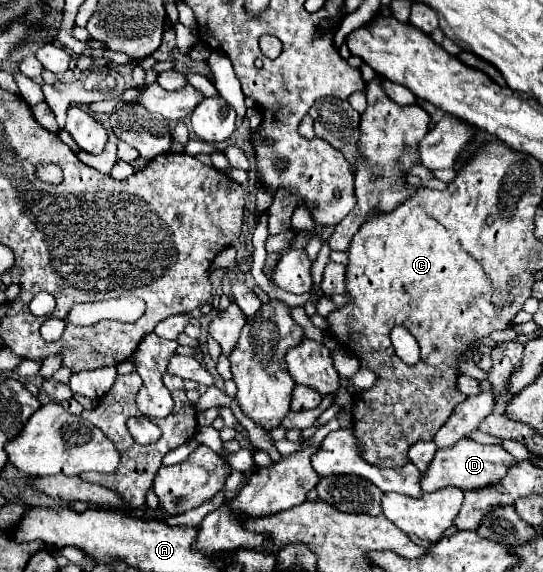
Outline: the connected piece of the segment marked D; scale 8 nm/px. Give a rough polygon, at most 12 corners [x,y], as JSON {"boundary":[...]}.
{"boundary":[[500,444],[438,450],[422,490],[480,490],[514,466]]}

